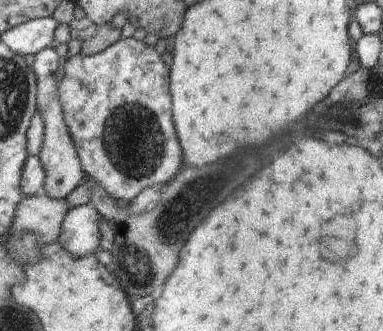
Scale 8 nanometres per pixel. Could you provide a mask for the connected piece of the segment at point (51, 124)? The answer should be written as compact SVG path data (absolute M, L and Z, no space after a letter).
M53 46L43 48L35 54L34 64L36 76L39 76L39 109L43 116L43 124L46 126L46 134L43 138L42 150L39 159L43 164L45 179L42 193L50 198L66 198L76 186L80 186L85 172L78 162L78 150L75 148L74 138L67 127L59 100L59 81L56 79L56 70L60 66L60 56Z

